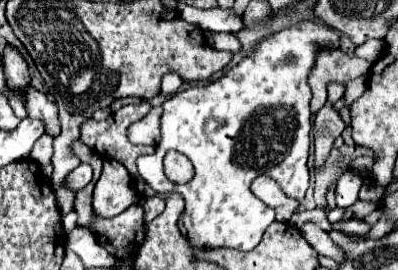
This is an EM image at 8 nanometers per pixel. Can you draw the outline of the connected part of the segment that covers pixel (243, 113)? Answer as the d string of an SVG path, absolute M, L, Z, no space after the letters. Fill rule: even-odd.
M301 22L289 30L269 36L259 42L253 54L245 56L237 66L233 66L223 78L217 82L191 84L185 90L171 94L163 102L161 116L161 142L151 156L141 156L137 160L139 174L143 180L157 192L179 192L185 198L185 212L181 216L181 224L187 228L187 240L193 250L205 248L235 248L235 250L253 250L263 232L275 220L275 212L265 202L261 202L251 192L251 182L267 174L271 176L287 196L303 200L305 190L309 186L309 132L311 132L311 88L307 84L307 76L315 64L315 54L319 48L339 48L339 32L319 26L313 22ZM169 150L177 150L185 154L193 166L195 176L187 184L169 182L163 174L163 158Z

